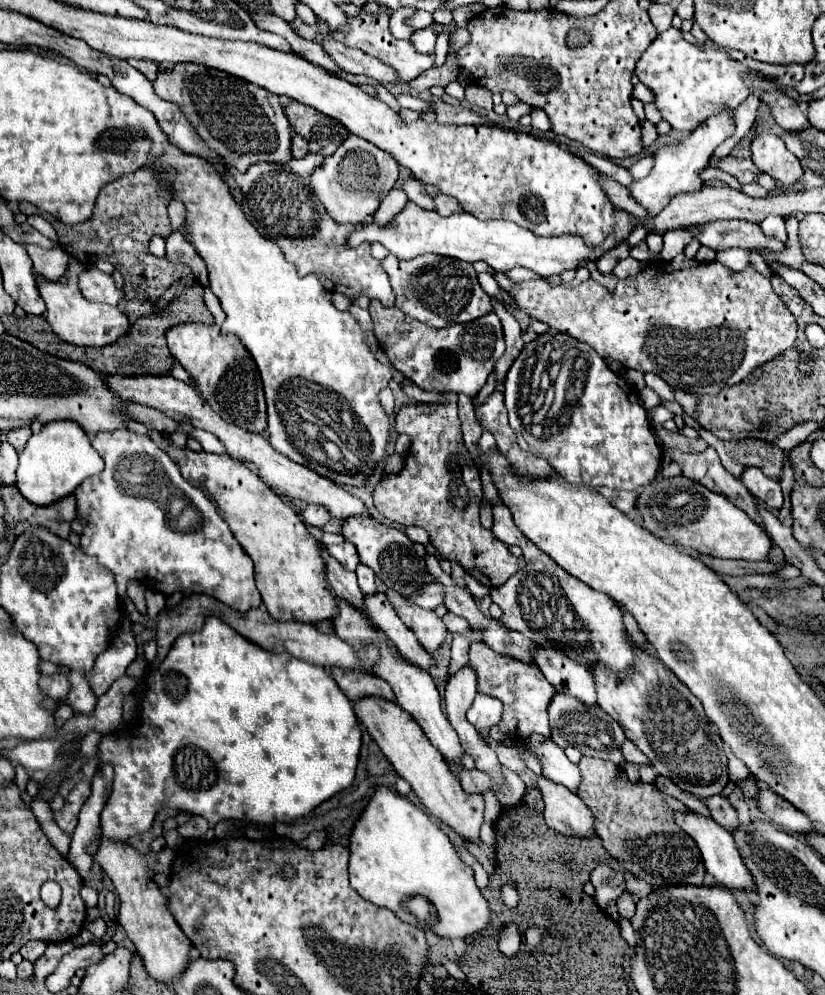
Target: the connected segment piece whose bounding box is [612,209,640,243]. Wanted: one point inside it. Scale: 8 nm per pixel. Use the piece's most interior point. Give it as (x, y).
(625, 222)

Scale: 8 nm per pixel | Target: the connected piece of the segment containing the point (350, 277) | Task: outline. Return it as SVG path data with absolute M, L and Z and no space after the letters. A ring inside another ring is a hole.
M308 153L304 159L292 159L284 165L256 163L246 173L232 171L232 167L228 167L228 171L244 193L242 209L250 223L260 231L260 235L272 239L284 251L288 261L296 263L300 275L314 273L324 287L328 281L334 291L344 293L350 299L366 295L370 299L378 299L384 307L394 307L394 291L388 275L380 267L380 261L370 255L370 245L362 243L356 249L348 247L346 243L352 227L344 227L328 219L324 207L310 191L308 175L320 167L322 161L324 157L320 153ZM330 243L338 247L330 247Z

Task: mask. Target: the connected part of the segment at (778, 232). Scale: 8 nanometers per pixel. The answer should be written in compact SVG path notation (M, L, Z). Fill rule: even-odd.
M778 215L766 217L766 219L760 223L760 227L762 227L764 235L768 235L768 237L776 237L776 239L780 239L780 241L786 241L786 239L788 239L788 237L786 237L786 227L784 227L784 219L778 217Z

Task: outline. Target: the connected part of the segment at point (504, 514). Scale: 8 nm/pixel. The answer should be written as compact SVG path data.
M500 499L492 505L492 515L492 533L508 545L518 545L524 551L526 561L526 567L518 571L518 575L490 591L492 601L502 609L498 623L510 631L520 631L524 637L538 645L566 653L570 659L584 663L584 667L590 671L598 661L602 661L616 675L624 675L634 661L634 651L626 641L628 633L616 603L606 593L594 591L586 583L566 573L526 535L522 535L512 521L512 513Z

